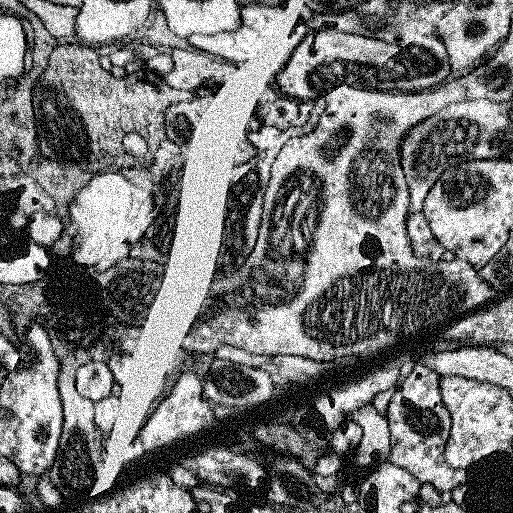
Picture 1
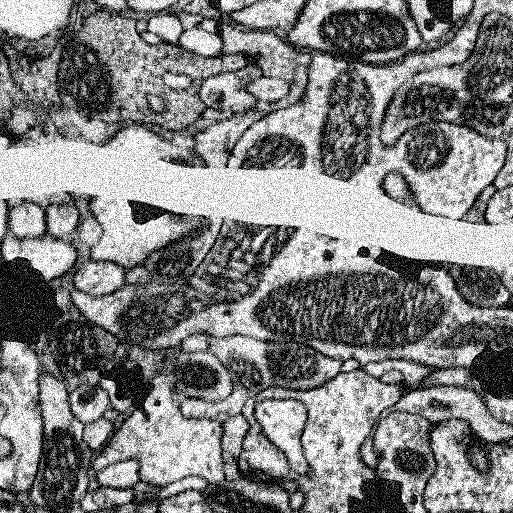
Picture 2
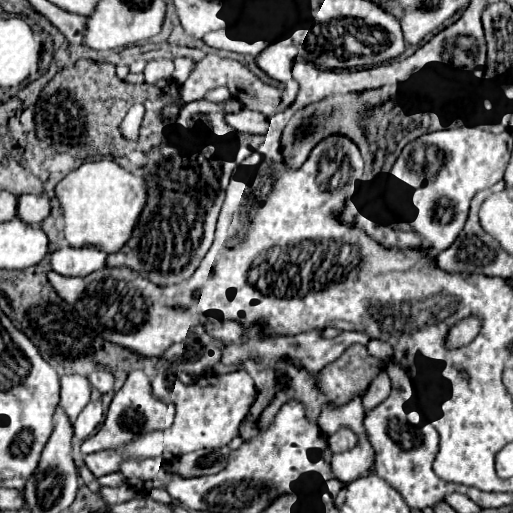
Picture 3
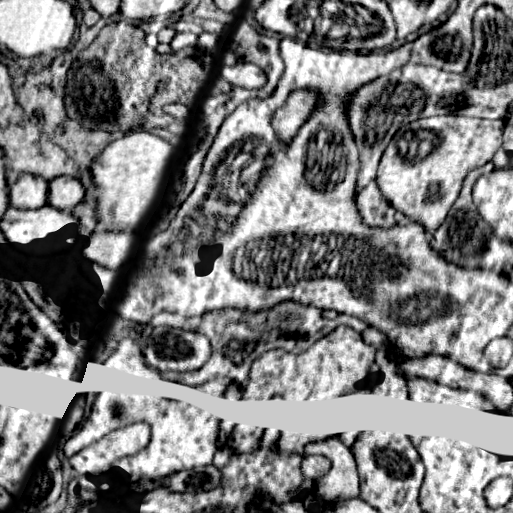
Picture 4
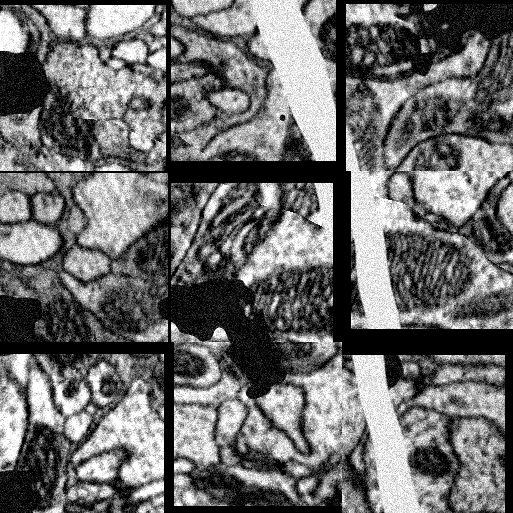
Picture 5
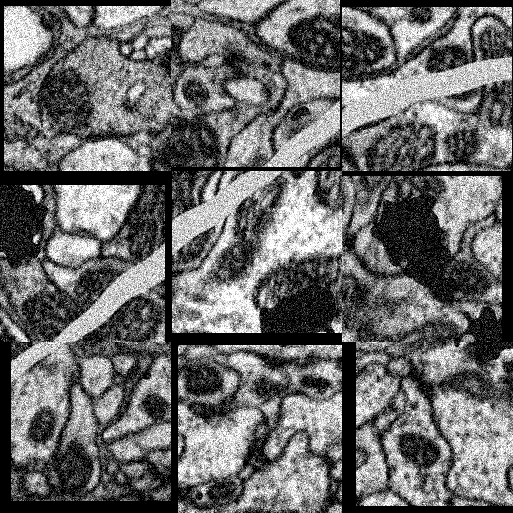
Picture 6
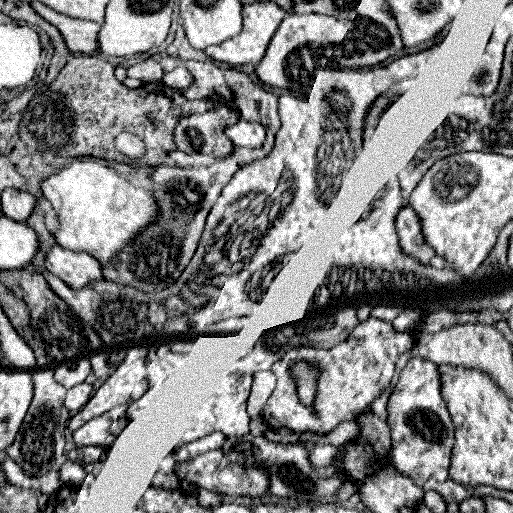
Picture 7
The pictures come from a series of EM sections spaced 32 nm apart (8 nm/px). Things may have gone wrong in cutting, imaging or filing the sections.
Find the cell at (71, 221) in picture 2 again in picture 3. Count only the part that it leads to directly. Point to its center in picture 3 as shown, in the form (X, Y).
(32, 209)

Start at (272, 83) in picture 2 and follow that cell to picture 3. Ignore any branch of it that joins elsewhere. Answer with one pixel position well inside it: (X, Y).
(247, 121)

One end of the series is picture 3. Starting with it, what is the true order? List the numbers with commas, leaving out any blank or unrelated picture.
3, 6, 4, 1, 7, 5, 2

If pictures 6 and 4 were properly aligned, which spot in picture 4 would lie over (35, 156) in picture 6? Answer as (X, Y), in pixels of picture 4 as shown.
(58, 160)

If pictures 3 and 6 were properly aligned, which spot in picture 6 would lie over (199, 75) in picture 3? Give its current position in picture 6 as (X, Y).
(192, 40)

